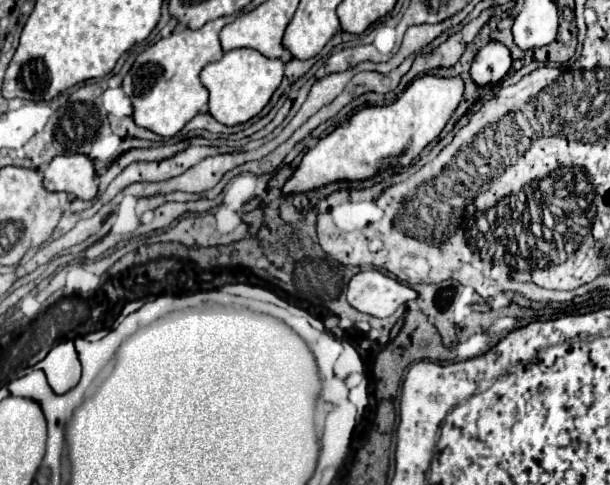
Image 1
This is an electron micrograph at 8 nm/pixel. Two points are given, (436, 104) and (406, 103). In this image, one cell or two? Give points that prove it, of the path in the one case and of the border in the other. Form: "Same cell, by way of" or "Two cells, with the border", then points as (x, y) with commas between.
Same cell, by way of (423, 100)

